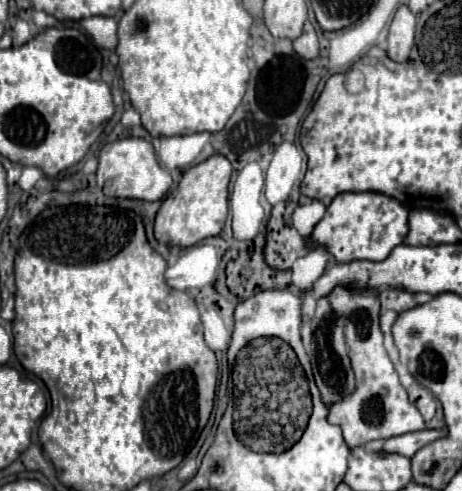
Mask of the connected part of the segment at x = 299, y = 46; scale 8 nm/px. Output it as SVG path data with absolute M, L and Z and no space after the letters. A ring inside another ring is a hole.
M310 22L304 24L304 32L294 40L294 50L302 58L316 58L318 56L318 38Z

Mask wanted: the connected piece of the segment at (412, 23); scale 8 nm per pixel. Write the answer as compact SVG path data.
M400 6L394 14L388 32L388 56L396 62L404 62L414 46L414 28L416 28L416 14L408 6Z

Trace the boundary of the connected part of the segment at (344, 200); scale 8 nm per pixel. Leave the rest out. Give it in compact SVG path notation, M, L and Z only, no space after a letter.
M378 192L338 194L326 208L324 218L314 226L310 240L324 244L336 262L384 260L392 248L404 242L408 234L408 210L390 196Z

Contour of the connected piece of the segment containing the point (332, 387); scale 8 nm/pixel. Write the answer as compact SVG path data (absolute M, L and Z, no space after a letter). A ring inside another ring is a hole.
M338 286L338 288L334 288L332 294L318 300L316 314L312 318L314 336L312 336L310 358L312 358L316 386L322 394L322 400L330 408L328 420L342 428L344 442L350 448L364 446L370 440L400 436L400 434L408 434L408 432L426 428L424 418L418 412L418 408L408 402L408 394L406 394L404 386L400 384L394 364L388 358L388 352L384 348L384 336L378 326L378 314L380 314L380 302L378 302L376 292L368 292L368 290L352 292L352 290Z

